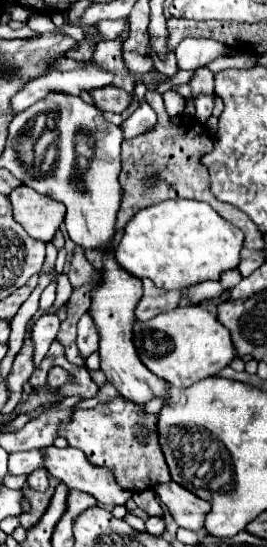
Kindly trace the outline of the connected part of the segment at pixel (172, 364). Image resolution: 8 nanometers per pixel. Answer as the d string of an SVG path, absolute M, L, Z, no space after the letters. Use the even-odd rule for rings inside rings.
M202 305L176 307L164 315L156 315L148 323L138 321L134 325L134 345L142 363L168 385L190 387L196 381L218 375L236 359L236 349L230 339L230 331ZM162 333L164 339L156 341L152 335Z

